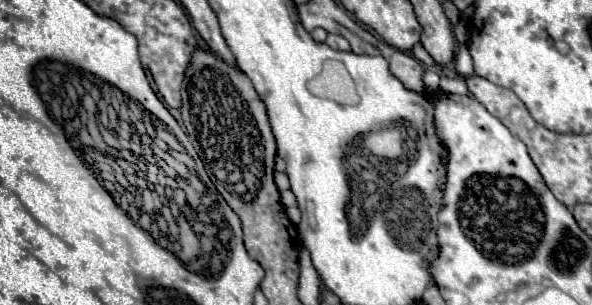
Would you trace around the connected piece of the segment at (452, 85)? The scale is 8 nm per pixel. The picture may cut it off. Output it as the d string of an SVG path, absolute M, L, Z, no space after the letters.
M443 76L440 82L440 90L451 94L467 94L468 87L465 80L460 78L448 78Z

